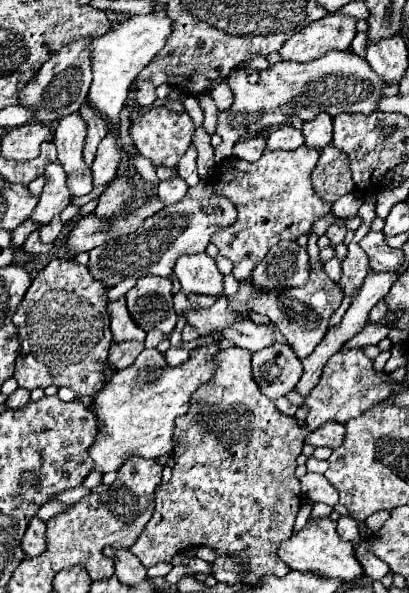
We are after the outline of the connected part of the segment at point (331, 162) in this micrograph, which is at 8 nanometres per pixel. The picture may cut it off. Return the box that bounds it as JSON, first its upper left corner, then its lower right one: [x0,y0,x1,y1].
[312,146,354,202]

